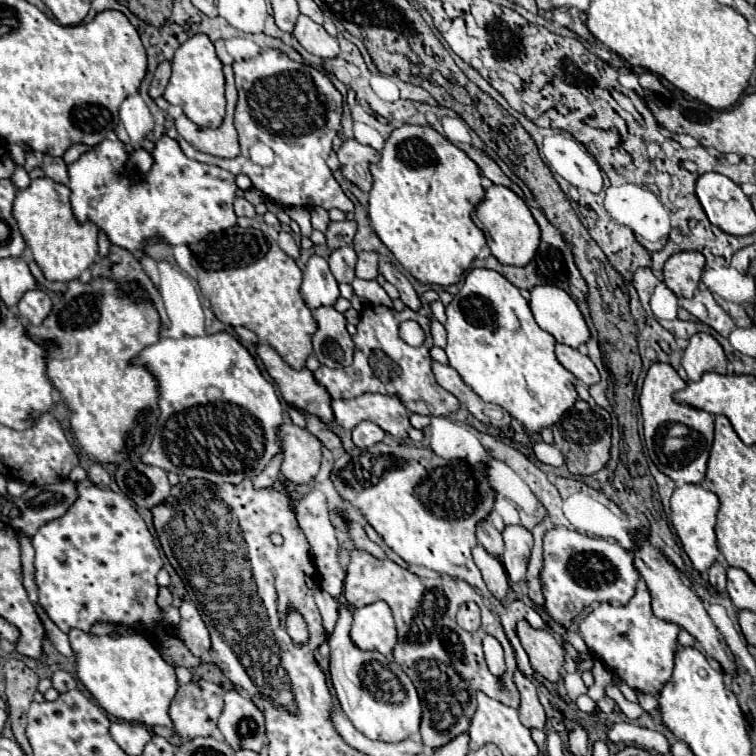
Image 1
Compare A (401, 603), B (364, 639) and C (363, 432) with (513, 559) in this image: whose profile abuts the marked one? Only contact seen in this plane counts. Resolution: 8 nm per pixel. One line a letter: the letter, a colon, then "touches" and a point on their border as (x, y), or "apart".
A: apart
B: apart
C: apart

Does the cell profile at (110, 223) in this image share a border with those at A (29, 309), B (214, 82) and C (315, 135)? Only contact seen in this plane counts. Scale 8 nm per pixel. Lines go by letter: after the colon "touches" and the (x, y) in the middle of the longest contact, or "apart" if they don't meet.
A: apart
B: apart
C: touches (203, 162)

